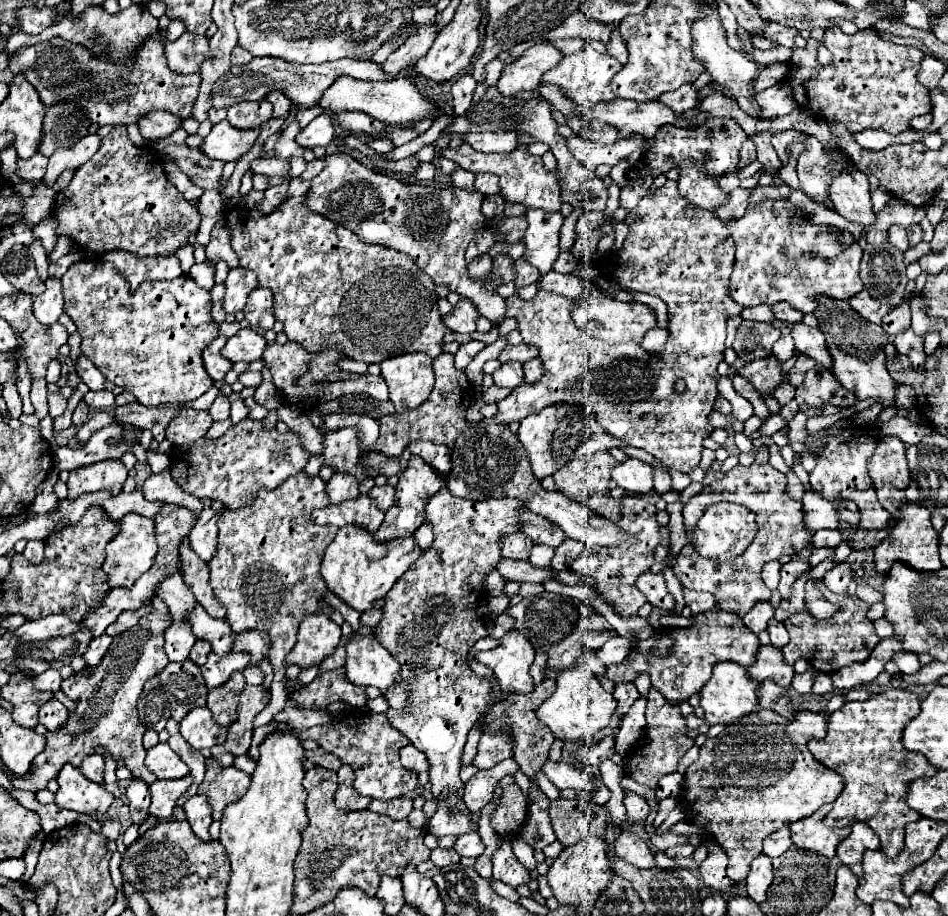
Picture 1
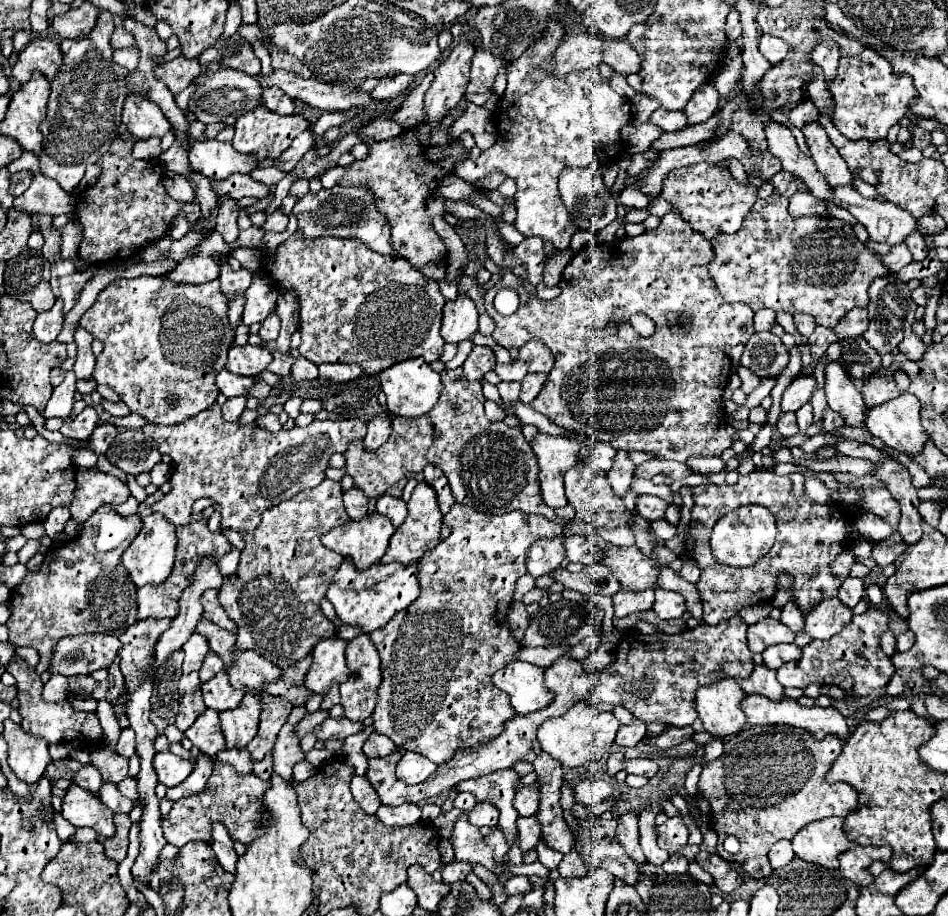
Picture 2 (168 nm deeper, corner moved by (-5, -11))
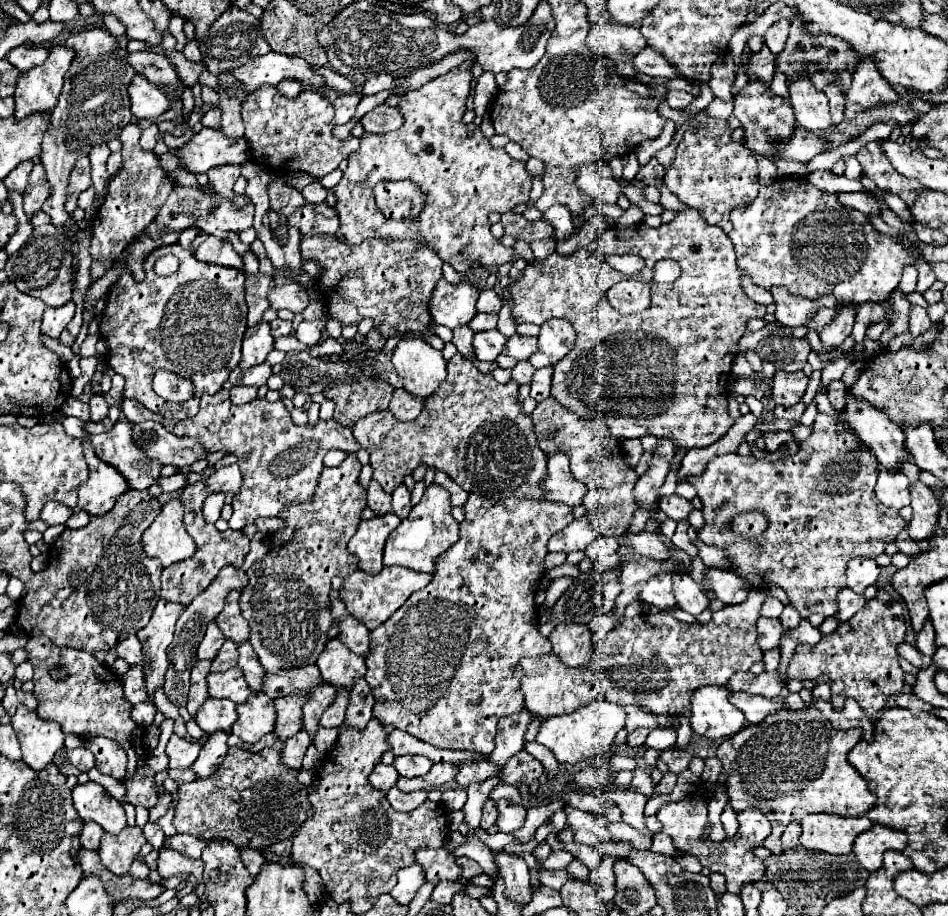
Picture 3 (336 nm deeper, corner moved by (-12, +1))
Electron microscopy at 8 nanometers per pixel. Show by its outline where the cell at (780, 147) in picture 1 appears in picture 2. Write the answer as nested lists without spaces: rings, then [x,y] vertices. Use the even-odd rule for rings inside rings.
[[[806,99],[790,110],[788,118],[793,126],[802,128],[805,124],[804,120],[814,120],[818,115],[817,107],[810,99]]]

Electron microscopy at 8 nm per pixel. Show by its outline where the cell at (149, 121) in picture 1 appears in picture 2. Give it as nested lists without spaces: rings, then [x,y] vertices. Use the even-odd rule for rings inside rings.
[[[135,95],[127,97],[121,119],[129,129],[129,133],[133,133],[137,139],[165,137],[171,131],[171,125],[165,119],[163,111],[149,99]]]

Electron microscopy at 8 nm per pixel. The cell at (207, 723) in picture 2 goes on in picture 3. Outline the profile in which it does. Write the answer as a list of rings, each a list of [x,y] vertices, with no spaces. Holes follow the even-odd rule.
[[[210,697],[196,713],[196,723],[206,733],[216,731],[230,731],[232,723],[236,721],[236,705],[230,699],[214,699]]]

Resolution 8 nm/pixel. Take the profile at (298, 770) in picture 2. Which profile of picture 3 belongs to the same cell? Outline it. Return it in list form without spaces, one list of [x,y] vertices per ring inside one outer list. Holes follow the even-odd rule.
[[[302,729],[296,737],[290,737],[290,739],[286,741],[286,745],[284,745],[284,749],[282,749],[282,763],[286,763],[288,767],[298,769],[300,763],[302,763],[304,753],[306,753],[306,749],[308,749],[308,745],[310,745],[310,737],[308,737],[308,733]]]

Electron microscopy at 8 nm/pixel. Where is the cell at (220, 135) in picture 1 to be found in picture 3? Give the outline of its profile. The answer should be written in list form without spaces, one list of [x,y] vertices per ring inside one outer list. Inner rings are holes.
[[[202,127],[176,153],[182,169],[194,175],[206,173],[216,165],[242,165],[250,157],[246,139],[228,139],[220,129],[210,127]]]

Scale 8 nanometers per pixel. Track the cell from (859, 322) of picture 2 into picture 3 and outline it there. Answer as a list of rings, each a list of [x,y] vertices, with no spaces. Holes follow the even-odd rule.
[[[842,309],[838,317],[828,327],[824,327],[824,331],[818,333],[822,341],[822,351],[828,353],[834,347],[838,347],[840,343],[844,343],[844,339],[852,333],[852,327],[854,327],[854,311]]]

